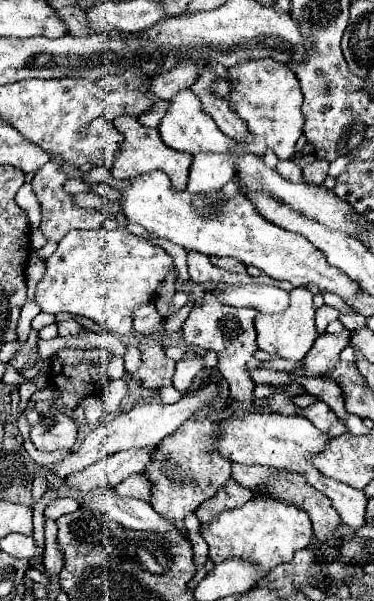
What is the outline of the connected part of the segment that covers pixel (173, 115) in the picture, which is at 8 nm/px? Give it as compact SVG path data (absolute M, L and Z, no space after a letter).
M190 89L180 91L178 95L174 95L170 99L170 109L164 115L158 131L162 135L162 141L168 147L190 153L190 155L196 155L196 153L230 153L232 155L232 153L236 153L236 147L238 147L238 143L234 143L234 139L230 139L230 137L222 135L222 131L218 131L212 117L202 113L200 101Z

